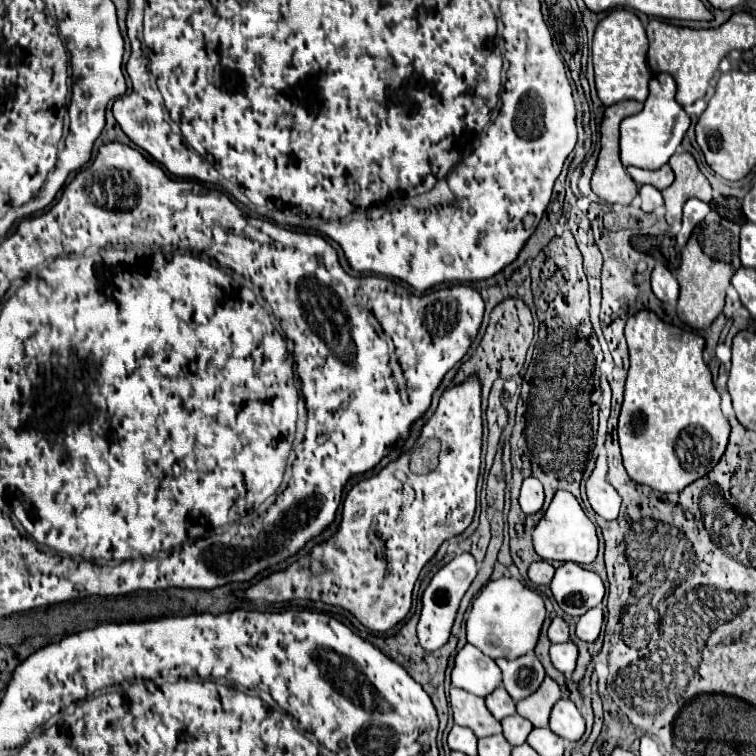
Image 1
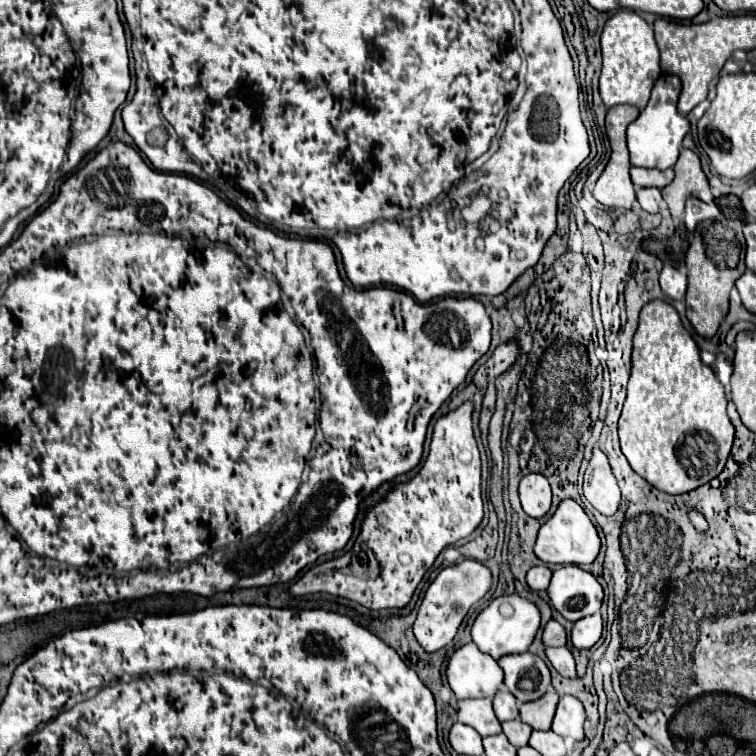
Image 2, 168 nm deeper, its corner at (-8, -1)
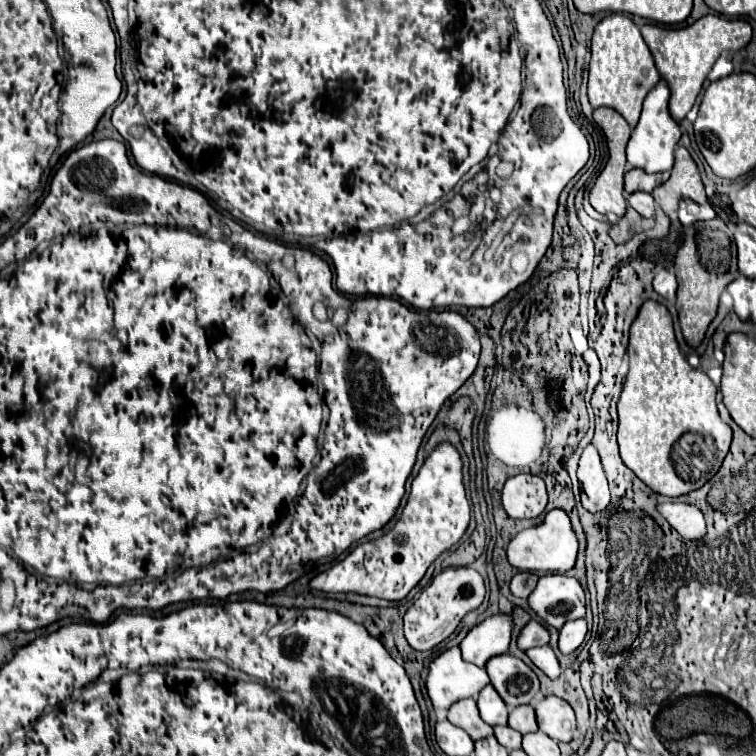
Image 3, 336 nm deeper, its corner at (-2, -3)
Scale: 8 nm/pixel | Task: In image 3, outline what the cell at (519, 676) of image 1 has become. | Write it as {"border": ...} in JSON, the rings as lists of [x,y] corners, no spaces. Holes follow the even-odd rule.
{"border":[[[510,653],[490,659],[486,663],[486,671],[494,689],[500,693],[508,707],[530,703],[540,691],[540,681],[536,673],[522,659]]]}

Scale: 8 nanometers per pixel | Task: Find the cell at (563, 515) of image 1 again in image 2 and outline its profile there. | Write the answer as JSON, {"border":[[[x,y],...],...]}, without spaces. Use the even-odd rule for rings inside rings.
{"border":[[[564,499],[556,513],[540,527],[538,539],[534,543],[534,553],[544,563],[552,565],[590,565],[600,551],[600,537],[596,527],[592,525],[590,517],[584,513],[584,509],[572,501]]]}

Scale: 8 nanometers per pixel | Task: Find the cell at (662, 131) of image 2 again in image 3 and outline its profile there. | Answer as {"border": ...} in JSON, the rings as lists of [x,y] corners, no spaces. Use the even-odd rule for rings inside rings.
{"border":[[[660,79],[658,85],[646,95],[640,121],[632,129],[632,135],[630,135],[630,141],[626,147],[628,167],[640,167],[646,173],[660,173],[660,171],[672,169],[674,149],[676,149],[676,143],[678,143],[682,131],[680,131],[680,125],[668,113],[668,99],[670,99],[670,89],[668,89],[666,81]]]}

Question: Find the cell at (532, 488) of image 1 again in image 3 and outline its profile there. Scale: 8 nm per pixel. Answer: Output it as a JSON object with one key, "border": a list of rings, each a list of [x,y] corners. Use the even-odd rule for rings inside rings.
{"border":[[[528,473],[510,477],[502,489],[502,505],[514,519],[536,519],[546,507],[542,477]]]}

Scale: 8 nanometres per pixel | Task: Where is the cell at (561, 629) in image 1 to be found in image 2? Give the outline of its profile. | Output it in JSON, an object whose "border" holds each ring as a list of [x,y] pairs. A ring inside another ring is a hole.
{"border":[[[550,619],[550,621],[546,623],[546,627],[544,627],[542,643],[544,643],[544,645],[554,645],[554,647],[566,645],[566,631],[564,631],[564,627],[562,627],[558,621]]]}

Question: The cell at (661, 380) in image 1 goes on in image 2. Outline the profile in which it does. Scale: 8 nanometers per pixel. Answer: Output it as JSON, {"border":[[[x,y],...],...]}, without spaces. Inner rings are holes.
{"border":[[[650,301],[640,311],[632,375],[618,429],[630,467],[670,495],[682,495],[712,481],[730,455],[734,425],[726,415],[724,385],[702,363],[696,343],[668,301]]]}

